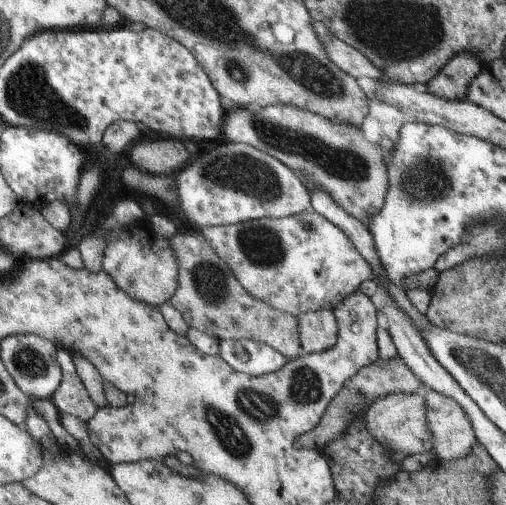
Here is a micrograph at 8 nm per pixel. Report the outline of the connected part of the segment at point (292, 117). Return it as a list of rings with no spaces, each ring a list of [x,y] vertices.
[[[269,105],[262,107],[255,114],[241,109],[226,112],[222,132],[221,140],[252,146],[288,165],[301,180],[304,179],[304,181],[316,185],[321,191],[328,193],[334,203],[348,215],[361,221],[365,228],[367,228],[370,217],[384,208],[390,178],[387,178],[387,166],[383,160],[383,152],[379,146],[375,146],[365,137],[359,127],[351,123],[337,122],[295,105]]]

